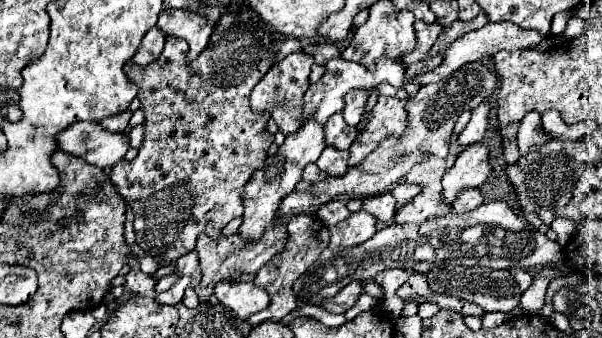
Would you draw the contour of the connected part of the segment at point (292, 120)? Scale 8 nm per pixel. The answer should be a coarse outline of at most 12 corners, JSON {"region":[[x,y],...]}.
{"region":[[292,52],[250,94],[286,136],[302,124],[314,56]]}

